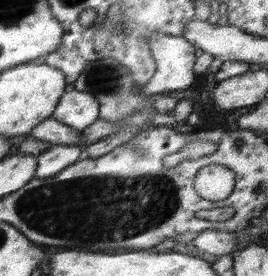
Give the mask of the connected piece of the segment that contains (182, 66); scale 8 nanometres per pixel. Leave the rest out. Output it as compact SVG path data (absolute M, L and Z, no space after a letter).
M153 33L148 38L157 70L150 82L144 85L144 96L166 91L179 93L192 86L196 80L193 74L195 64L195 45L182 36L167 33Z

